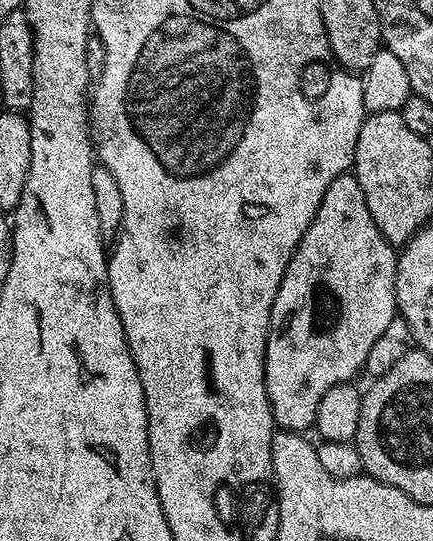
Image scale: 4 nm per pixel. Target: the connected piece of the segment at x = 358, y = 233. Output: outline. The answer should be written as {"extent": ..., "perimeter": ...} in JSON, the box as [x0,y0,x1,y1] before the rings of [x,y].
{"extent":[265,172,398,433],"perimeter":[[[352,172],[339,175],[339,179],[335,179],[335,183],[331,183],[331,187],[327,187],[327,195],[323,195],[323,203],[319,203],[319,211],[315,211],[315,219],[311,219],[311,227],[307,227],[307,235],[303,235],[303,239],[299,239],[299,247],[293,252],[291,263],[287,263],[287,271],[283,275],[283,279],[279,283],[279,291],[275,295],[275,303],[271,307],[271,315],[269,316],[269,338],[267,339],[267,351],[265,352],[265,386],[267,387],[267,399],[271,403],[271,411],[273,412],[273,424],[278,430],[288,431],[290,433],[301,433],[305,428],[312,426],[317,420],[317,408],[323,399],[323,395],[327,395],[327,391],[331,391],[331,387],[336,385],[344,385],[354,380],[353,376],[364,370],[365,360],[368,353],[371,352],[371,346],[379,340],[379,335],[391,323],[393,317],[398,316],[397,300],[395,299],[395,279],[397,278],[397,255],[398,250],[389,244],[389,240],[379,231],[379,227],[375,227],[375,219],[371,219],[371,211],[367,211],[367,199],[363,199],[363,187],[359,187],[356,177]]]}

